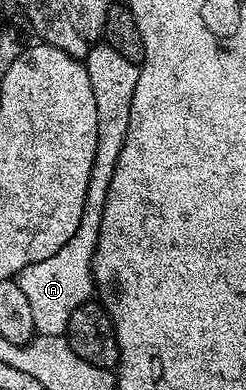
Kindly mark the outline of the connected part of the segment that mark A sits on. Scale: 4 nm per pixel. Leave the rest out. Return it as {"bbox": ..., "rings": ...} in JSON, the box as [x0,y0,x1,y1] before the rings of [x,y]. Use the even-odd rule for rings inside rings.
{"bbox":[17,44,139,336],"rings":[[[93,44],[88,47],[88,54],[83,59],[87,68],[87,76],[91,76],[91,92],[95,92],[95,112],[97,113],[97,143],[95,144],[95,162],[91,164],[91,180],[87,200],[83,208],[83,220],[79,220],[79,228],[75,228],[75,236],[55,252],[55,256],[47,256],[47,260],[39,260],[39,264],[31,264],[23,268],[17,275],[19,288],[23,288],[23,296],[31,303],[31,316],[35,316],[37,334],[55,336],[64,335],[67,324],[71,320],[71,312],[94,297],[93,285],[93,253],[99,238],[99,224],[103,220],[105,197],[111,188],[111,176],[115,174],[115,164],[119,162],[119,152],[123,150],[123,140],[127,136],[127,124],[131,124],[131,96],[135,96],[135,84],[139,80],[138,63],[127,56],[115,52],[115,48],[104,44]]]}

